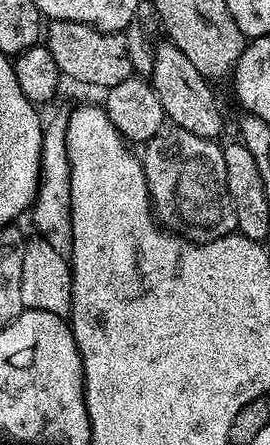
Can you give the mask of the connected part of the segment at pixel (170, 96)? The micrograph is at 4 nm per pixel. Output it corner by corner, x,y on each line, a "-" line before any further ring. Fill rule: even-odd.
163,40
163,45
155,44
153,55
154,63
148,77
156,93
160,95
166,121
171,126
192,131
192,135
221,138
222,109
214,98
215,86
202,77
200,71
196,71
196,67
192,67
188,55
184,55
184,51
177,49
170,40

